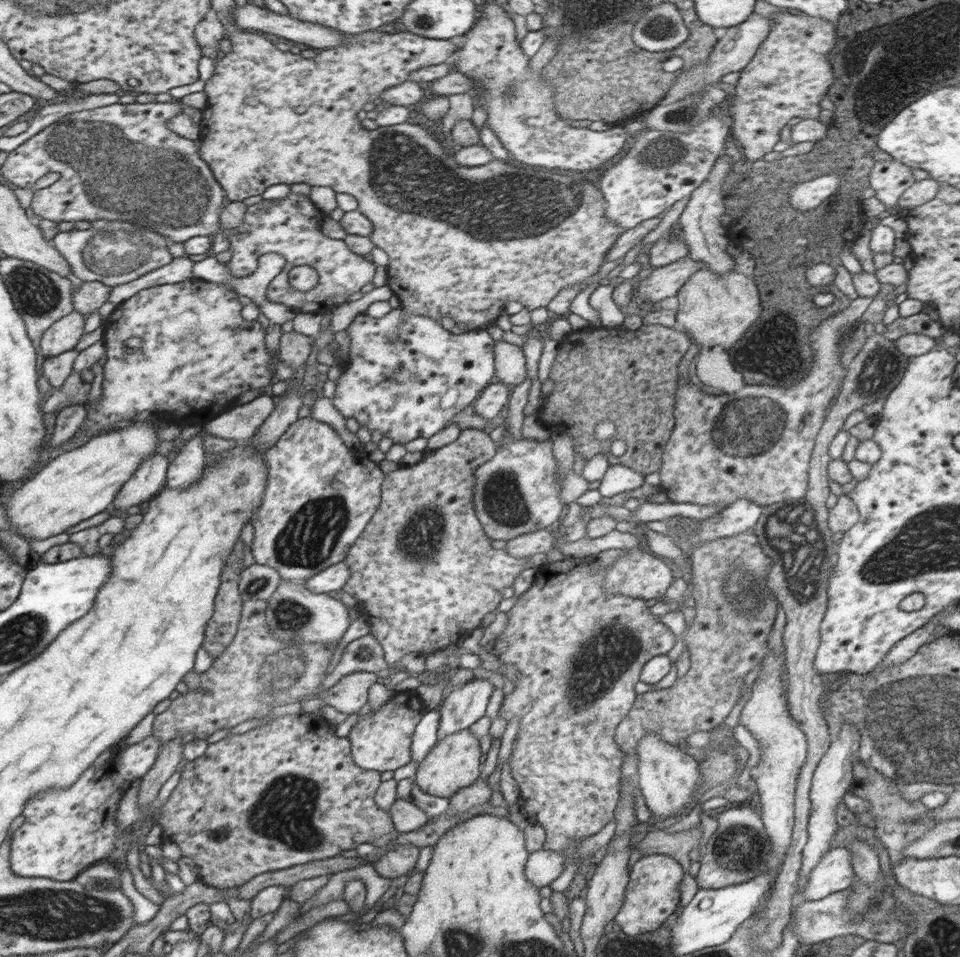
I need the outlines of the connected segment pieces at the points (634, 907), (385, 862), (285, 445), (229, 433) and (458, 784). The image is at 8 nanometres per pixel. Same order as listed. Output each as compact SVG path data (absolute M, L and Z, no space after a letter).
M651 854L641 857L632 866L626 886L625 899L615 920L624 934L636 936L654 931L679 906L679 886L684 878L684 867L667 854Z
M398 844L385 852L374 864L375 872L388 879L406 876L418 862L419 847L413 844Z
M311 416L293 422L264 455L268 461L268 488L264 502L251 520L254 528L251 551L255 563L269 565L282 579L301 581L344 561L346 552L364 533L381 504L381 484L385 474L379 463L370 459L366 452L352 453L334 428Z
M265 394L242 406L229 408L225 413L205 423L205 432L218 438L251 440L274 410L273 399Z
M470 728L448 734L442 741L438 740L434 748L430 749L413 778L422 792L451 799L460 788L474 784L481 776L480 757L482 755L480 740L474 737L474 733L470 733Z

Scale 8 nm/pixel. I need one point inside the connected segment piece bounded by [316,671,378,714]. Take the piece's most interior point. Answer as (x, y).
(351, 692)

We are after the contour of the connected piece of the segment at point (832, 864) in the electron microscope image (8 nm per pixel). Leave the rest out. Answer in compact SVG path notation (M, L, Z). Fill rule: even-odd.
M846 847L831 848L818 866L810 871L808 885L804 887L805 900L817 901L829 894L850 888L856 878L851 855Z

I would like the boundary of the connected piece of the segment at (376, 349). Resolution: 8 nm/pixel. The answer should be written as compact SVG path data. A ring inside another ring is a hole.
M401 307L392 309L383 318L371 318L365 313L361 313L348 328L346 329L348 337L350 337L350 356L347 370L343 372L341 377L337 379L337 390L334 393L332 405L336 410L341 412L341 415L346 418L356 418L360 425L365 426L371 432L380 431L384 437L390 438L395 443L404 445L414 438L420 438L420 436L429 439L433 434L436 434L442 428L448 426L448 422L456 416L459 412L466 407L473 405L473 402L481 395L482 390L489 386L494 381L495 374L495 341L491 338L490 334L484 329L477 329L476 331L469 331L463 334L451 334L448 330L444 330L440 322L430 319L430 317L422 317L420 315L406 315ZM400 371L406 371L411 374L410 381L404 381L401 379L394 379L396 374Z

